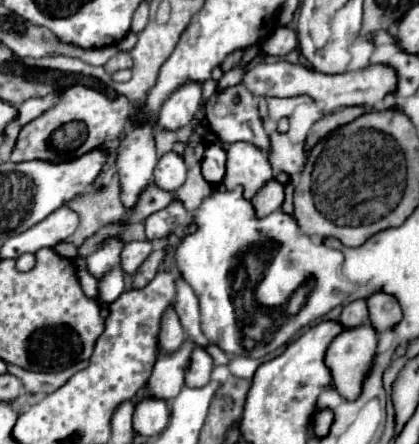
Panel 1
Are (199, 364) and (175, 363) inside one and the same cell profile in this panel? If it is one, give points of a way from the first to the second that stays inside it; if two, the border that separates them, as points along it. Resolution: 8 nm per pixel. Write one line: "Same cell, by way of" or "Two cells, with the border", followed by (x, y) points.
Two cells, with the border (185, 386), (184, 373), (186, 372), (186, 367), (189, 365), (189, 360), (192, 351), (196, 348), (196, 345)

